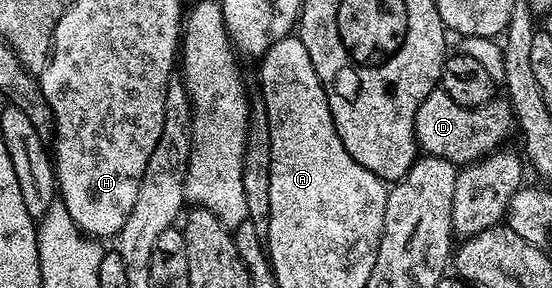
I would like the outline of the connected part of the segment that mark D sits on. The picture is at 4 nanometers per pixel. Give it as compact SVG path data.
M442 90L430 93L418 106L416 142L427 155L446 158L457 166L472 164L490 152L495 152L508 135L514 132L512 107L507 99L493 98L477 108L458 106L450 94Z

